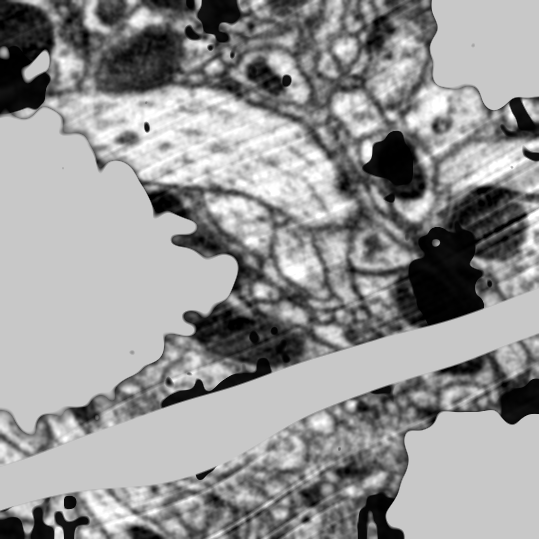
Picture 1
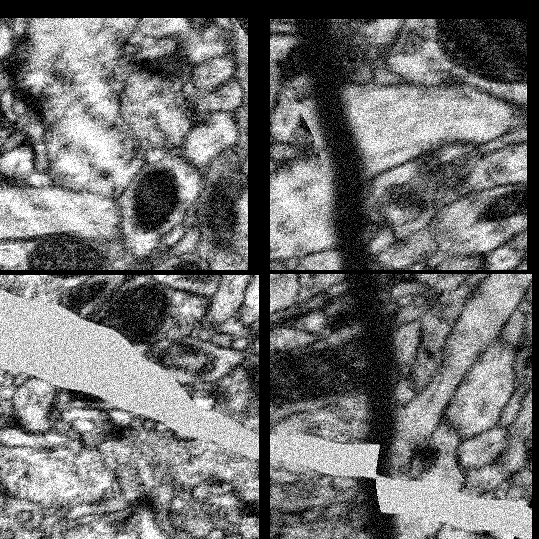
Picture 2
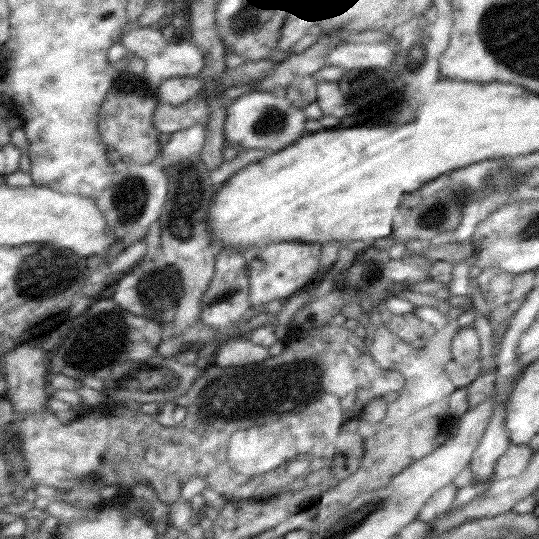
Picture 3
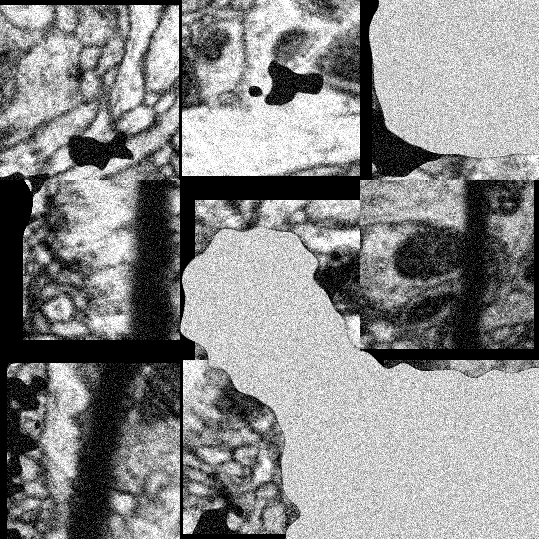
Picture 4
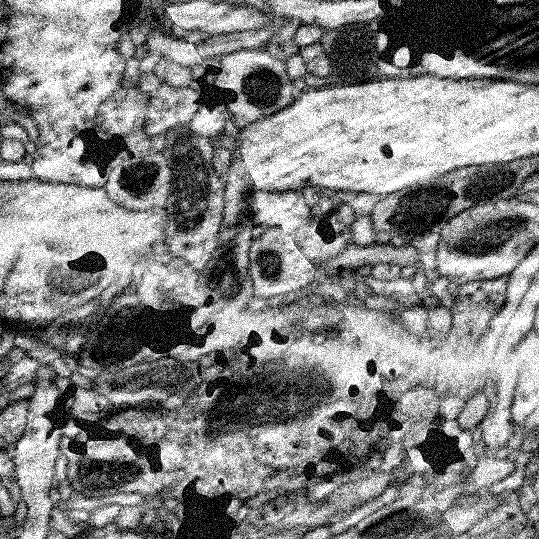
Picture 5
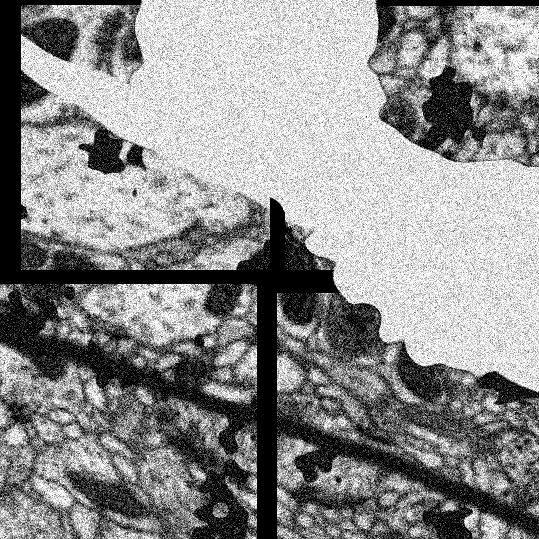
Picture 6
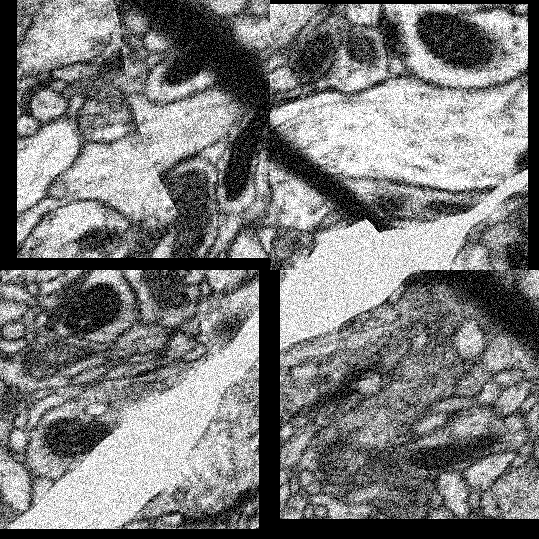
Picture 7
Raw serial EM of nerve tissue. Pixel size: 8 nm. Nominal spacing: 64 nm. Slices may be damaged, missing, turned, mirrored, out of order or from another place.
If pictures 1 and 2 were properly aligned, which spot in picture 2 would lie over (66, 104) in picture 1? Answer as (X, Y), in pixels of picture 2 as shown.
(418, 103)

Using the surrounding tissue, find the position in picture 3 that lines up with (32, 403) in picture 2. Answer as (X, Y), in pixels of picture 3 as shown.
(26, 370)

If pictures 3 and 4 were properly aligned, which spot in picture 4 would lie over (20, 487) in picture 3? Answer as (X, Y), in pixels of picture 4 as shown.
(69, 482)

